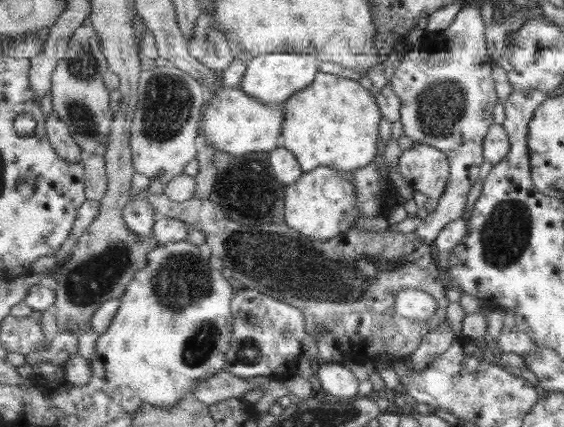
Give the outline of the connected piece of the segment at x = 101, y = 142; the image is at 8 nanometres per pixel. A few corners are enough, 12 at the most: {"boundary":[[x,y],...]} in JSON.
{"boundary":[[100,60],[52,72],[51,110],[85,155],[106,156],[115,113]]}

